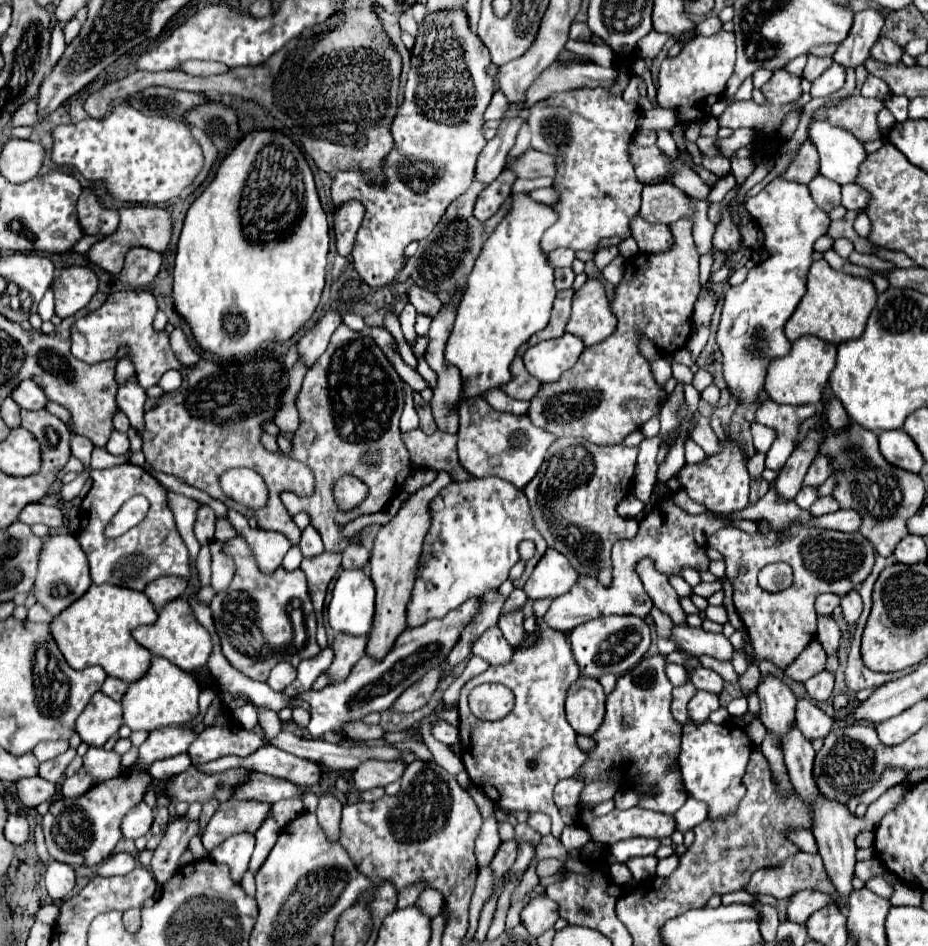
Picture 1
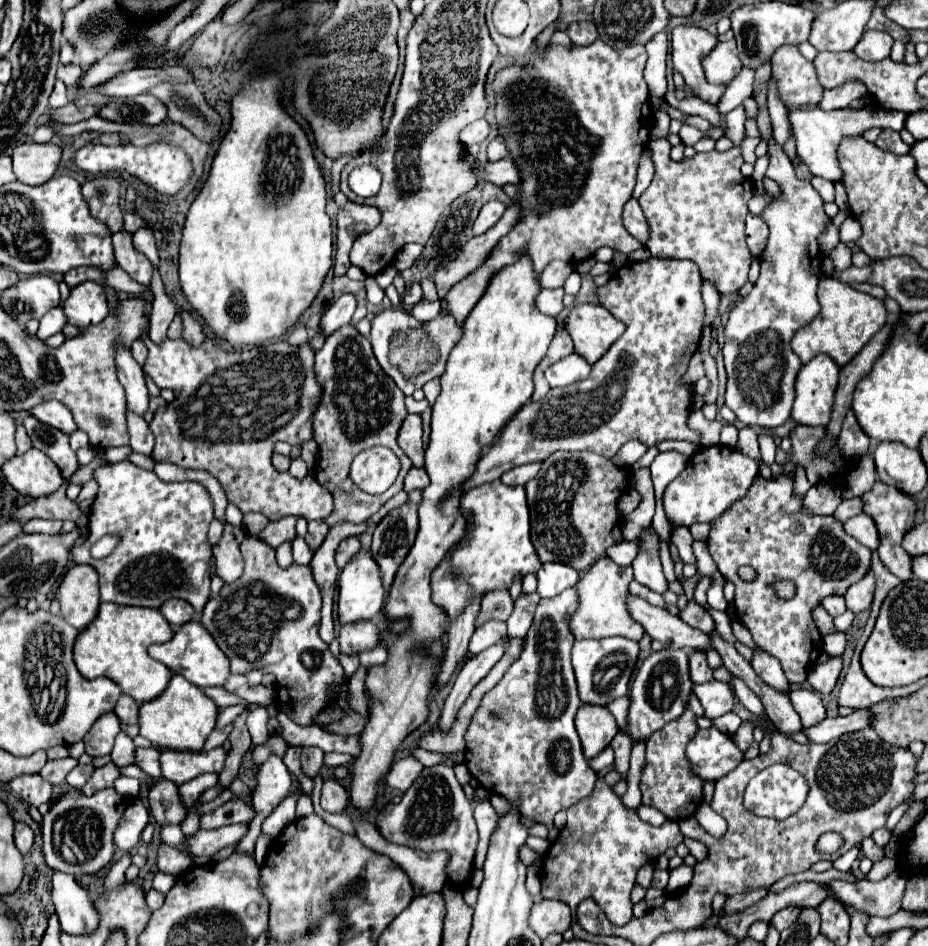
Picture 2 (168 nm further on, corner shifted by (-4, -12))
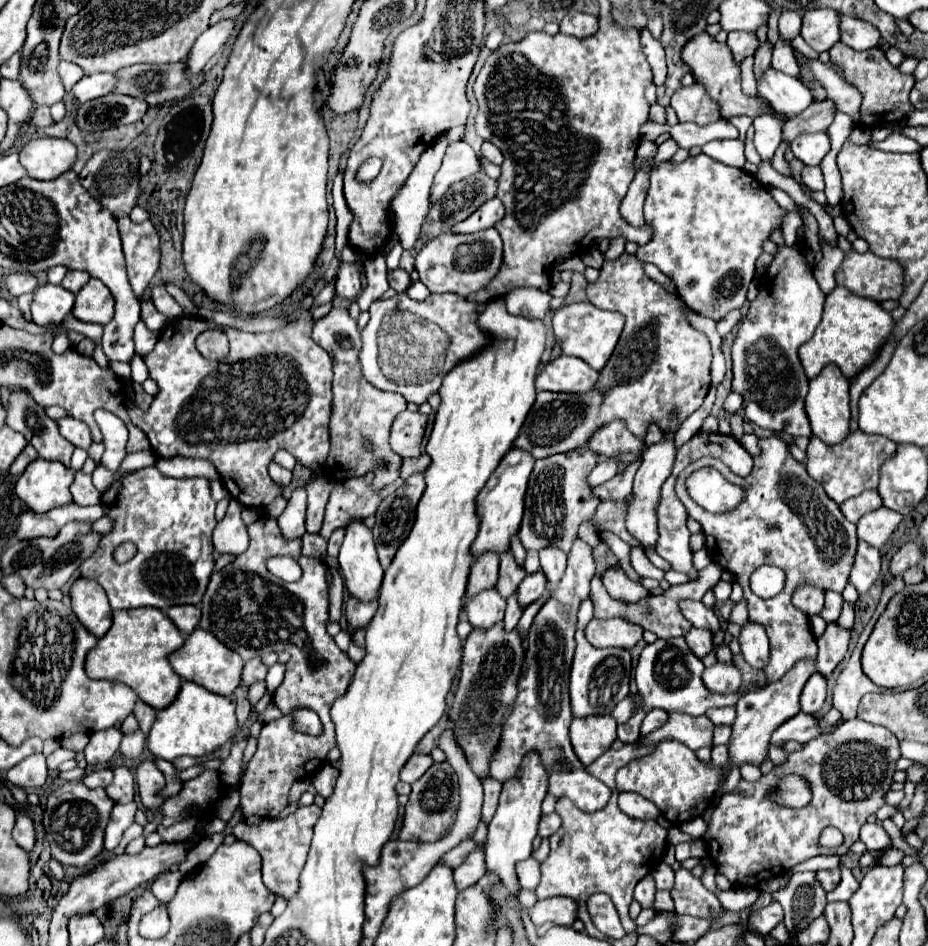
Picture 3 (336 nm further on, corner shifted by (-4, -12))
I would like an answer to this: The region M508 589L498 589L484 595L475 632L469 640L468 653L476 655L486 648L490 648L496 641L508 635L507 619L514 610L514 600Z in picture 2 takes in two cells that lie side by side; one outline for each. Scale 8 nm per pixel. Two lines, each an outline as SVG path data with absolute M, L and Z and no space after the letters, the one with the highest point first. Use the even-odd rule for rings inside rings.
M498 589L484 595L476 626L490 619L507 621L514 610L514 600L509 593L508 589Z
M497 619L483 621L480 626L475 627L475 632L471 635L468 653L476 655L478 652L490 648L496 641L501 641L505 635L508 635L507 629L506 621Z

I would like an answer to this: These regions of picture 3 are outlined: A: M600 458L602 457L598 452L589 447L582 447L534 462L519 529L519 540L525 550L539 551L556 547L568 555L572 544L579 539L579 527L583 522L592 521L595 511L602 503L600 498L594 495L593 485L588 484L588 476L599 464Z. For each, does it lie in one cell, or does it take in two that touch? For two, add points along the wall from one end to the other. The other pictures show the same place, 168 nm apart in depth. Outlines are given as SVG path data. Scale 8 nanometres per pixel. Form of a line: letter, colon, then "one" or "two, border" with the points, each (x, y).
A: one

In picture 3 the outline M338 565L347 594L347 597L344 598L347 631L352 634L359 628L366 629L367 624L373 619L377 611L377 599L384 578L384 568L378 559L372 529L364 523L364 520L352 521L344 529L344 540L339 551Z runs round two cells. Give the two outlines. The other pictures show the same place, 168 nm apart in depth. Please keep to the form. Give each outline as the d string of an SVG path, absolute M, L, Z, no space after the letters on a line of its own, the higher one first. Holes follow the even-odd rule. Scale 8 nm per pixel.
M364 520L352 521L344 529L344 540L339 551L338 565L348 597L359 600L359 602L378 599L384 578L384 568L378 559L372 529L364 523Z
M344 598L345 600L345 617L348 625L348 633L352 634L359 628L366 629L367 624L373 619L377 611L378 603L376 600L370 602L359 602L359 600Z

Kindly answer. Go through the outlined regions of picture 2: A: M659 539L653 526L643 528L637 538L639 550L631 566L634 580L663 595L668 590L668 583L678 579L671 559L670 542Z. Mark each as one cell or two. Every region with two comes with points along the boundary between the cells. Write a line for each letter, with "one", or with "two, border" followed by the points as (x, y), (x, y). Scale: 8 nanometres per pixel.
A: two, border (660, 541), (658, 543), (658, 558), (664, 578), (668, 582)

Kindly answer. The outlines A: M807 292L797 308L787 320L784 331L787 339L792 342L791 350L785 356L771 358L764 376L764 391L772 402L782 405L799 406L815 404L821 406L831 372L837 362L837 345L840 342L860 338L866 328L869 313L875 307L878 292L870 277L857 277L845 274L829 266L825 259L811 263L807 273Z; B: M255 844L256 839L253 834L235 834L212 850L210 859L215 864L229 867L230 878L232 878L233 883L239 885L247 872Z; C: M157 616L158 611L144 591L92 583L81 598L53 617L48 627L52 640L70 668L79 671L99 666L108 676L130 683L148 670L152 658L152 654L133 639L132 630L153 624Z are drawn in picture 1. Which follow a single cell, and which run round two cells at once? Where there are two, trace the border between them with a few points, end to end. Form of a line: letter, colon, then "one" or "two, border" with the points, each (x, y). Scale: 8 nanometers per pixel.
A: two, border (792, 343), (797, 337), (812, 334), (836, 345)
B: one
C: one

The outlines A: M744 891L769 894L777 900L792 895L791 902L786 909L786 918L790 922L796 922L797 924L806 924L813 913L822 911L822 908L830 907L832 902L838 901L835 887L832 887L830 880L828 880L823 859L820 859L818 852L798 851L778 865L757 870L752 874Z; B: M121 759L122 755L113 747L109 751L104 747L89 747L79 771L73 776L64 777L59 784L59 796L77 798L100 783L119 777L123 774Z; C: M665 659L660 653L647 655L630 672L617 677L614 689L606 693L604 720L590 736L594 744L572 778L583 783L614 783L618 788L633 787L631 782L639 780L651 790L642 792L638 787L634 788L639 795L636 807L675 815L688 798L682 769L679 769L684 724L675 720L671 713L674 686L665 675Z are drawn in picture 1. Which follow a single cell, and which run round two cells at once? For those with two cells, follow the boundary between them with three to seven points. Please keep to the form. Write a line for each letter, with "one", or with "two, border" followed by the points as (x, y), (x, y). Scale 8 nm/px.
A: two, border (792, 895), (796, 891), (809, 888), (824, 891), (833, 901)
B: one
C: one

